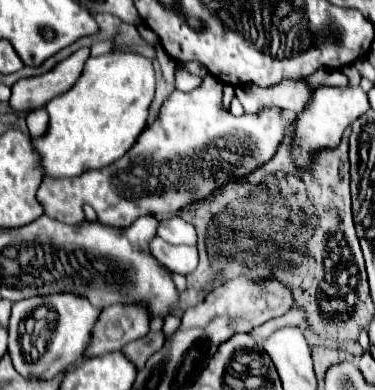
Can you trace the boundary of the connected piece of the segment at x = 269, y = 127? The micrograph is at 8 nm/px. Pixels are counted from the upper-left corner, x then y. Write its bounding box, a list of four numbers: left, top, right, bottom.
[38,74,296,228]

